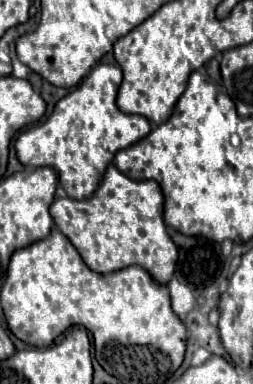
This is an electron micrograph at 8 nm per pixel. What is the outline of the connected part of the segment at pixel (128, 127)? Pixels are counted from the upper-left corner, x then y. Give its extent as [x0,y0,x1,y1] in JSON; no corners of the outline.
[16,63,152,199]

